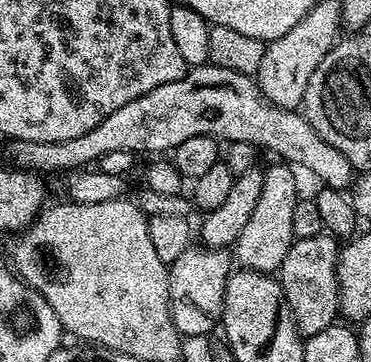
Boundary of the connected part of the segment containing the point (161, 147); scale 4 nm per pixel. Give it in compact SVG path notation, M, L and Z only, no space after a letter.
M211 62L206 63L204 67L189 67L185 75L179 77L179 81L164 83L151 89L151 93L143 93L143 97L135 97L135 101L127 101L127 105L115 109L115 113L103 117L103 121L99 121L99 125L95 125L95 129L87 129L87 133L83 133L80 137L71 137L71 141L43 141L40 143L39 141L16 140L16 166L39 173L46 173L45 171L66 173L96 164L97 159L103 157L103 153L117 151L172 153L190 137L203 137L204 135L224 141L226 144L247 141L262 152L270 151L273 157L294 168L306 167L315 178L322 179L320 182L324 186L336 191L345 191L355 179L355 169L351 165L351 161L347 161L347 157L343 157L343 153L339 153L339 149L335 149L335 145L327 145L327 141L323 141L323 137L319 137L319 133L315 133L315 129L300 110L285 111L282 107L276 107L274 103L267 101L267 97L259 89L254 76L235 73L235 69L223 69Z

